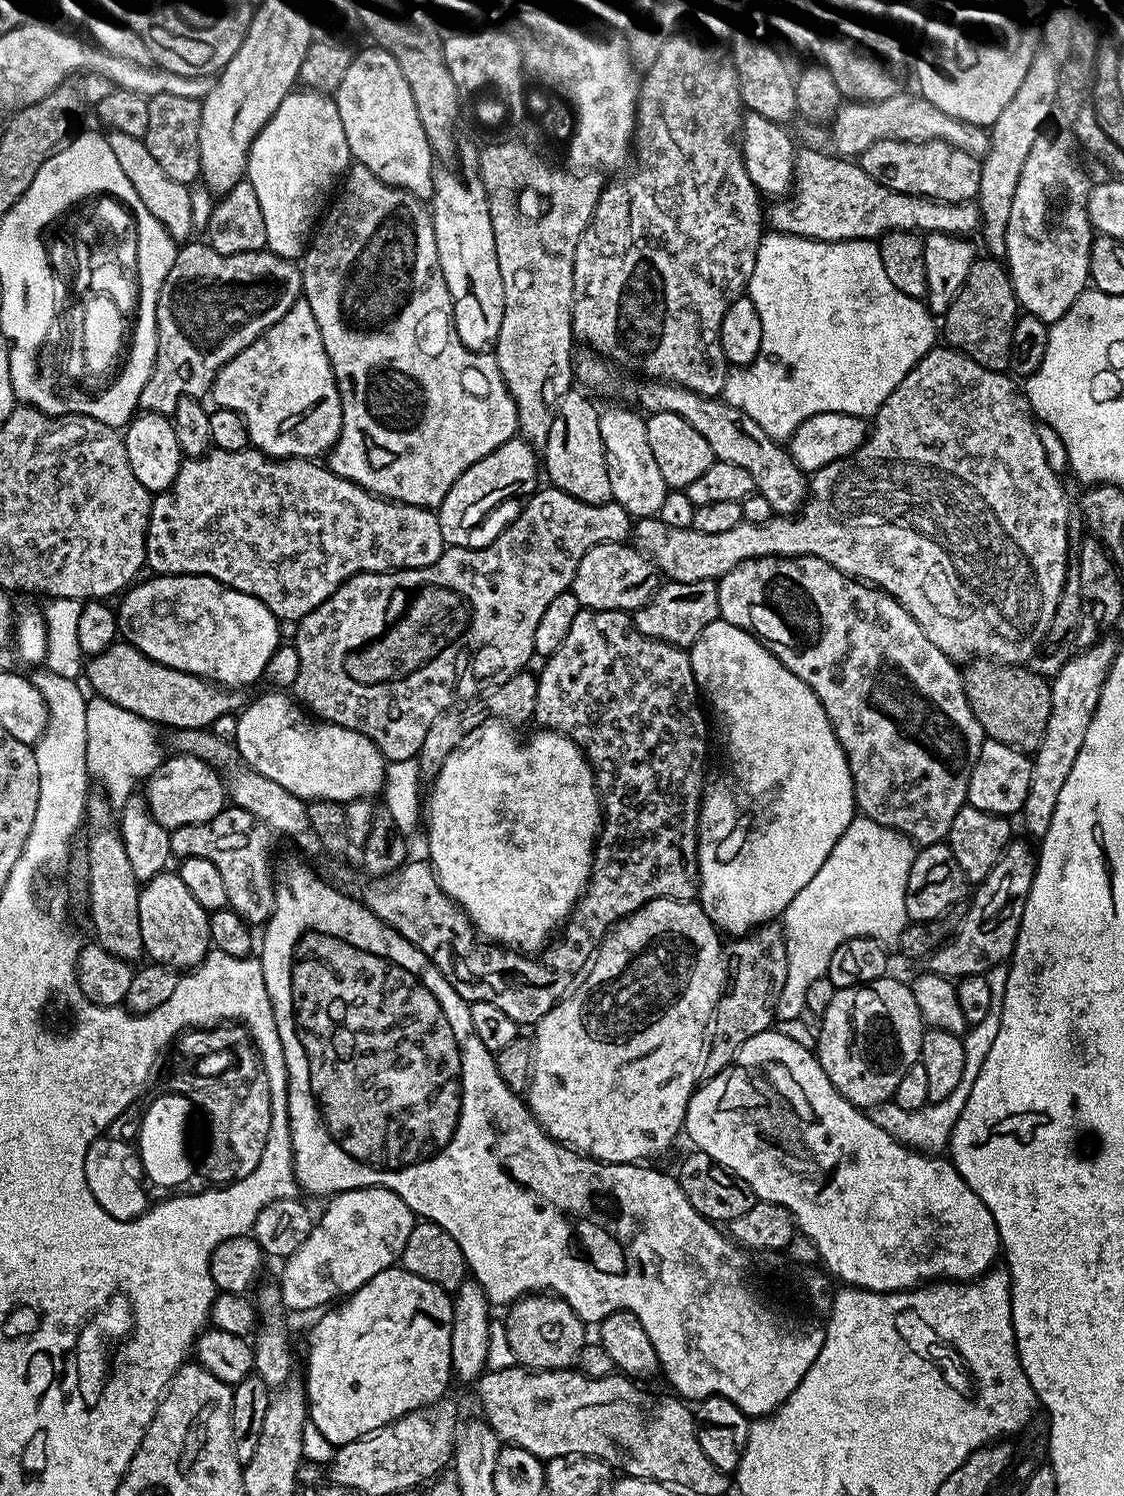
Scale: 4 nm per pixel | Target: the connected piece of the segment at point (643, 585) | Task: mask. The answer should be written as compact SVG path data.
M608 541L591 547L582 556L570 591L578 598L581 608L631 613L642 607L661 583L660 569L638 548L621 541Z

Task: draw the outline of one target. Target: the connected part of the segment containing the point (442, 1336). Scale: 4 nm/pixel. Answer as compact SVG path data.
M402 1266L387 1268L382 1274L370 1278L357 1292L352 1293L343 1301L341 1308L333 1312L325 1311L320 1321L308 1332L308 1361L304 1364L304 1376L302 1383L304 1391L308 1393L308 1414L310 1424L317 1432L321 1432L333 1445L339 1446L346 1442L354 1442L406 1414L410 1414L419 1408L427 1408L436 1403L445 1395L448 1388L448 1379L453 1379L452 1355L450 1354L450 1338L452 1337L452 1323L454 1322L454 1310L452 1309L453 1297L442 1291L434 1282L426 1282L426 1278L418 1278L418 1274L410 1274Z

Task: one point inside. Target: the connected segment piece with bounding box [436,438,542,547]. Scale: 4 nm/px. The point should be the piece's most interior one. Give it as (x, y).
(507, 472)

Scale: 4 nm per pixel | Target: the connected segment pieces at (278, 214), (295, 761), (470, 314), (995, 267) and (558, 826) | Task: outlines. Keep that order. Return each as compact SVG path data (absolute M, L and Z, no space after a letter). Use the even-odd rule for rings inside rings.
M315 90L289 92L248 152L246 178L258 194L258 206L262 206L267 251L293 262L303 257L338 181L352 163L335 99Z
M268 690L251 704L239 713L235 743L248 744L246 763L258 774L286 786L290 794L305 802L363 800L383 789L386 761L366 734L313 718L291 695L280 690Z
M437 171L432 178L430 215L434 226L434 242L438 242L442 278L446 278L446 290L450 290L452 317L458 338L462 338L465 346L475 352L491 349L496 343L504 317L504 283L496 257L494 226L488 213L488 194L484 185L476 178L467 184L456 172Z
M977 258L966 274L966 282L962 282L958 294L942 313L942 336L948 339L945 340L947 347L978 362L978 366L1007 373L1017 319L1018 305L1007 267L996 258Z
M489 722L479 729L478 736L481 736L481 740L471 741L472 748L461 746L450 754L450 758L446 758L442 770L438 770L438 774L431 781L432 793L429 796L427 793L426 796L426 826L428 822L426 856L436 872L440 889L463 908L483 939L525 954L536 954L567 921L572 907L580 901L584 889L588 887L588 882L592 878L592 857L596 850L596 838L602 827L602 797L596 787L596 779L592 777L592 767L584 757L584 751L570 738L566 738L561 732L536 730L533 736L519 740L511 731L515 732L507 723Z

